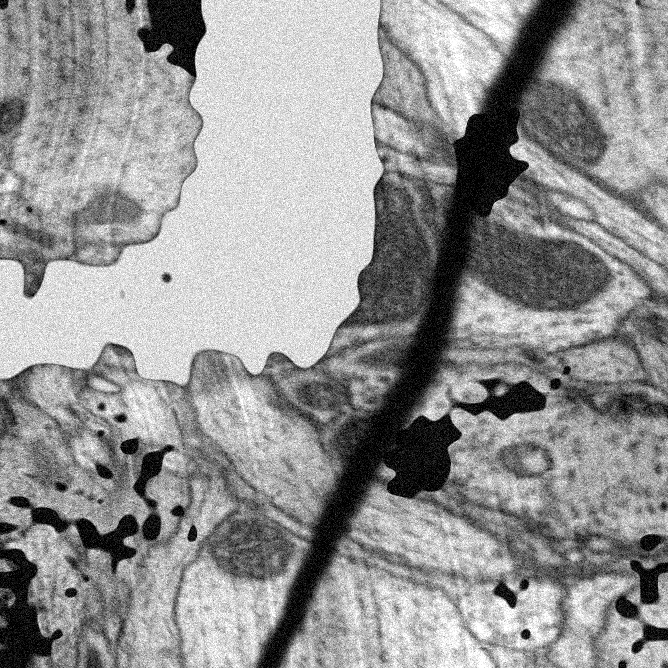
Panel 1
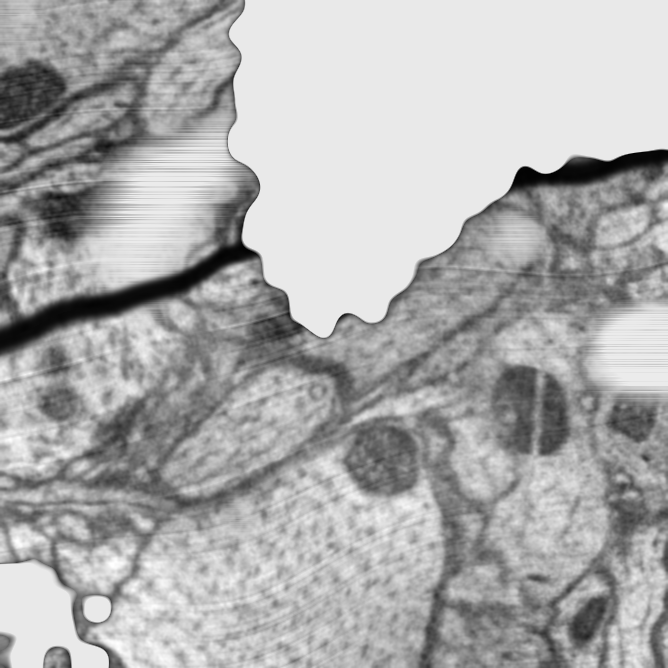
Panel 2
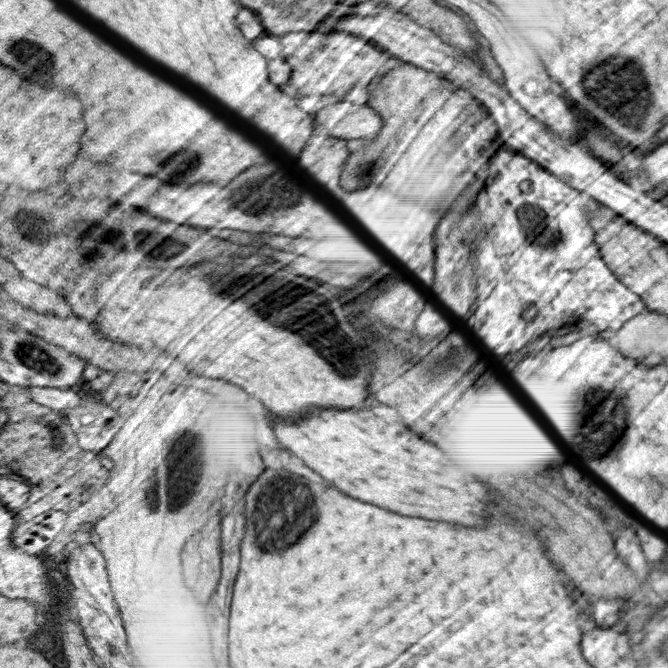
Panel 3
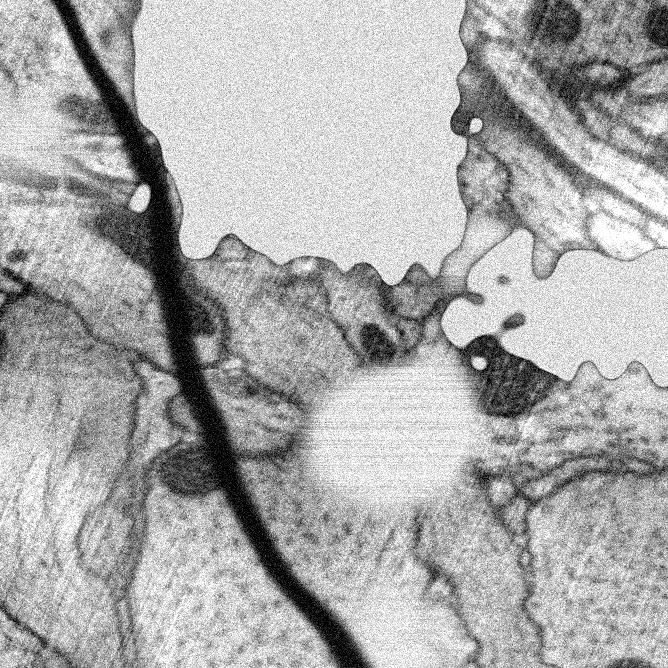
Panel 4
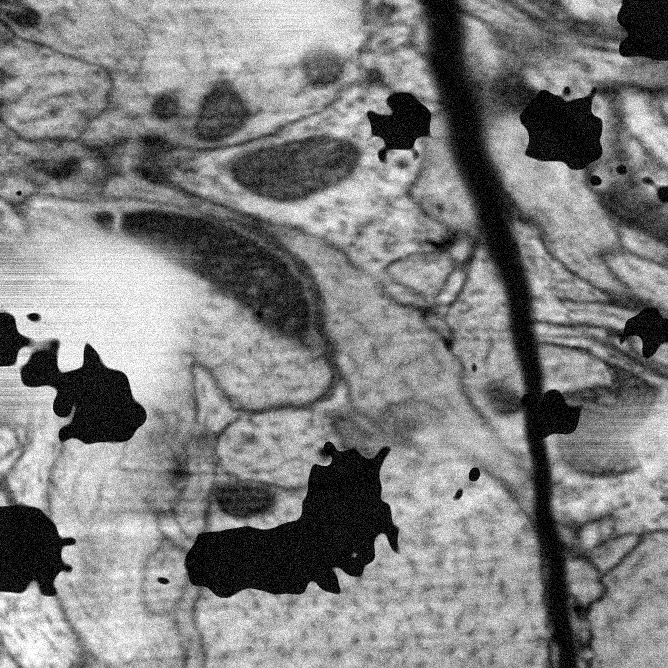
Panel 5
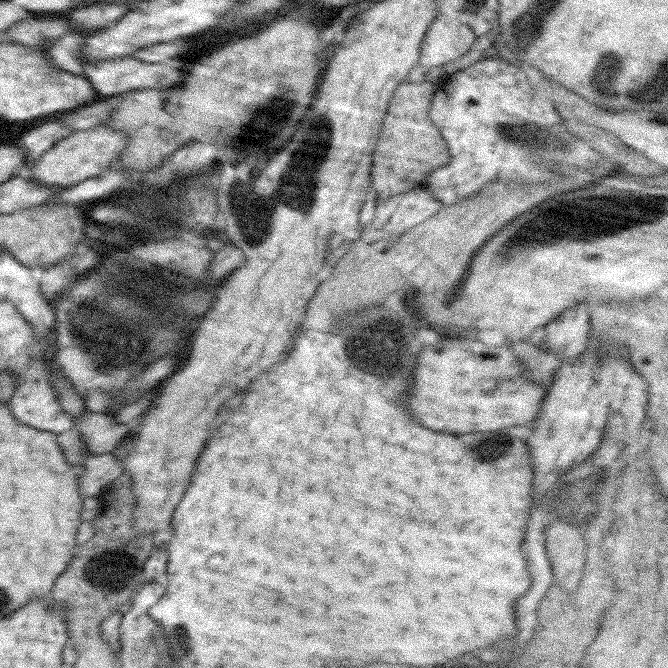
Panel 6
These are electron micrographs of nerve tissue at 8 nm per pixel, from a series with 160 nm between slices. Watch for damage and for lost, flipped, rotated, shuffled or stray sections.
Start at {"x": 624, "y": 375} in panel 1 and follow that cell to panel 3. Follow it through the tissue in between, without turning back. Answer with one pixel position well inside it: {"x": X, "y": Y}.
{"x": 652, "y": 333}

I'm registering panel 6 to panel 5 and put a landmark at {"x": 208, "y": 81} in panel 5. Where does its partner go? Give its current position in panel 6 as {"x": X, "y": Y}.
{"x": 626, "y": 72}

